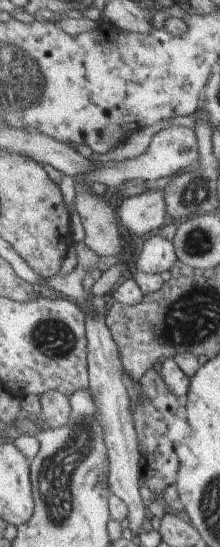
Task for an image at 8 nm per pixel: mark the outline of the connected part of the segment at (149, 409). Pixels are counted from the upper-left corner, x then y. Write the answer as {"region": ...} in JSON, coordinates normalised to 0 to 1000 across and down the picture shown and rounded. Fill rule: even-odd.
{"region":[[[700,671],[655,686],[645,697],[645,726],[636,737],[609,740],[605,764],[636,806],[641,828],[641,888],[673,890],[709,910],[732,910],[768,890],[782,890],[809,876],[809,832],[795,815],[827,799],[855,797],[864,773],[850,755],[850,729],[818,728],[782,707],[755,704],[714,671]]]}

